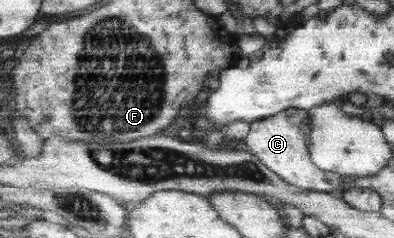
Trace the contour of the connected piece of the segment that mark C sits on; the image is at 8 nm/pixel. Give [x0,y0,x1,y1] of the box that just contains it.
[246,107,347,193]

